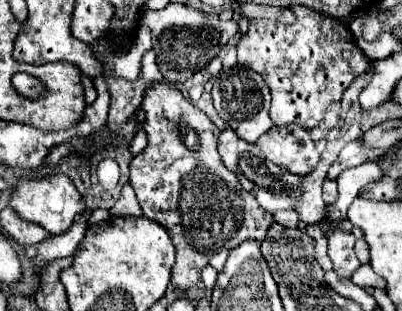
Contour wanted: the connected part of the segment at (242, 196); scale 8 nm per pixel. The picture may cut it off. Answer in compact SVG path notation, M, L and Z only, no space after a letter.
M151 83L149 89L143 93L141 109L145 111L145 123L141 125L147 133L147 147L141 155L131 161L129 167L129 183L135 189L137 201L143 209L143 217L157 221L163 225L175 245L175 265L171 273L171 285L177 289L193 289L201 281L201 269L209 265L209 259L225 249L231 251L243 241L261 241L267 235L273 217L261 207L249 191L237 183L237 177L221 163L221 155L217 151L221 131L209 121L209 117L197 109L189 99L179 95L179 89L169 83Z

